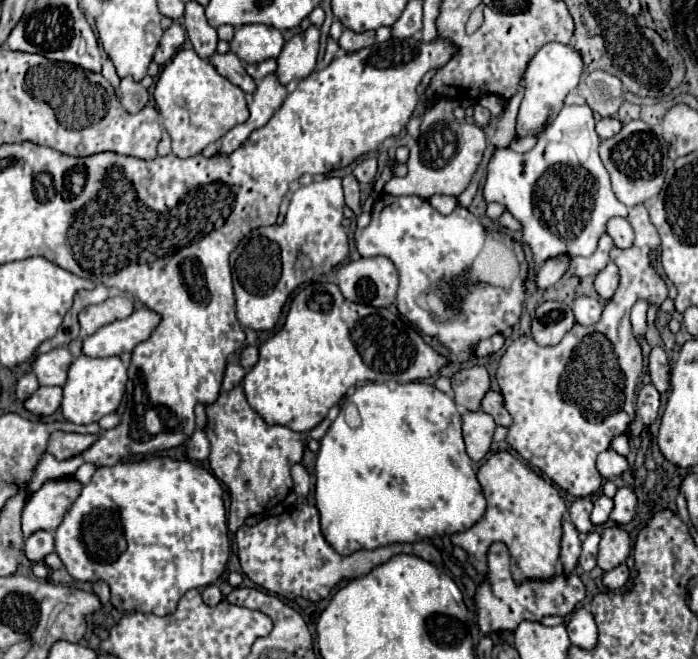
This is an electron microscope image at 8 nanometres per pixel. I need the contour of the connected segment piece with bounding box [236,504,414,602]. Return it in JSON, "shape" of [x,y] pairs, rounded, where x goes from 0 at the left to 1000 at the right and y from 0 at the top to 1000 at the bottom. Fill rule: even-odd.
{"shape":[[[427,765],[418,771],[418,777],[410,774],[401,783],[378,786],[364,798],[347,798],[338,807],[338,825],[347,868],[367,889],[413,910],[438,907],[450,914],[464,910],[490,880],[524,874],[536,859],[553,853],[573,838],[590,841],[593,832],[593,825],[559,825],[530,838],[516,835],[504,844],[487,844],[464,819],[456,792],[456,774],[444,765]]]}

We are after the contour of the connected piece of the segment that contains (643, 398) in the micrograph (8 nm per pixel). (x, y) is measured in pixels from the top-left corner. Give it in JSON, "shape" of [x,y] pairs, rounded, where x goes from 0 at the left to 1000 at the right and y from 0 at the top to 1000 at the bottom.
{"shape":[[[934,583],[920,586],[920,592],[914,595],[914,613],[911,613],[914,637],[920,637],[926,646],[931,646],[943,634],[943,625],[946,625],[946,598],[943,598],[943,592]]]}

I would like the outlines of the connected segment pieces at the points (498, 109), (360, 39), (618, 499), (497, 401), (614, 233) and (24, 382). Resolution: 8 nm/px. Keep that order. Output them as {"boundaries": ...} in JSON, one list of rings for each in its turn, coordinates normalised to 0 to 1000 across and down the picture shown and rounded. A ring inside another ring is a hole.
{"boundaries":[[[[702,143],[702,146],[693,146],[691,149],[691,158],[702,167],[702,170],[711,170],[711,176],[713,173],[719,173],[722,170],[722,152],[719,149],[713,149],[713,146],[708,146],[708,143]]],[[[493,46],[490,55],[487,55],[487,61],[484,61],[484,70],[493,79],[513,79],[516,73],[524,73],[527,67],[536,67],[536,49],[510,52],[504,46]]],[[[888,741],[880,753],[880,774],[874,780],[874,789],[883,795],[900,795],[911,780],[911,750],[903,741]]],[[[702,592],[691,607],[691,622],[696,628],[702,628],[711,637],[711,643],[716,643],[716,646],[731,646],[734,643],[734,634],[731,634],[728,622],[722,619],[722,604],[719,604],[716,595]]],[[[877,331],[871,337],[871,355],[883,376],[903,376],[908,370],[908,349],[897,331]]],[[[40,564],[37,571],[32,571],[29,577],[26,577],[26,583],[23,583],[23,601],[26,601],[26,607],[37,607],[37,604],[43,604],[49,595],[54,592],[54,577],[52,577],[52,571],[49,571],[49,564]]]]}

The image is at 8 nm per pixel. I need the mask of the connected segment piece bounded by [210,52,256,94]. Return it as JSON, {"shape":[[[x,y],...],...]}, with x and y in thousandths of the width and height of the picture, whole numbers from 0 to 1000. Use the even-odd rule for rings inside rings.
{"shape":[[[307,82],[301,88],[301,94],[307,97],[307,103],[321,115],[327,118],[332,127],[338,127],[344,137],[350,137],[352,143],[361,143],[367,137],[367,124],[352,112],[347,94],[332,82]]]}

